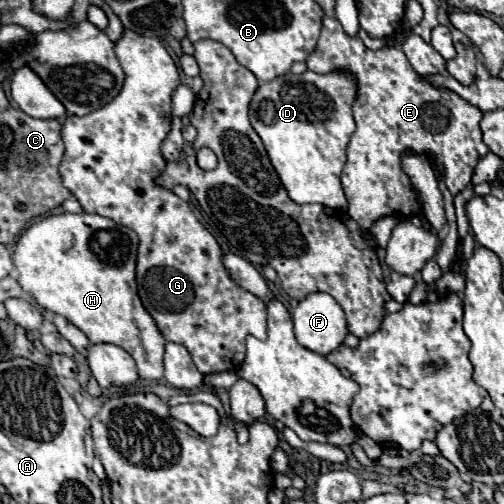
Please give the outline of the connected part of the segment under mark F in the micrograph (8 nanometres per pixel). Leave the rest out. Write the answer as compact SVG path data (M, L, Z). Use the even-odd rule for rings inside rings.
M308 294L300 300L292 320L296 340L320 356L334 352L348 334L344 310L330 294Z

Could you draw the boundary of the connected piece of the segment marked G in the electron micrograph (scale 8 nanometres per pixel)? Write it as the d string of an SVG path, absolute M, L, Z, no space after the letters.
M124 30L116 42L116 56L124 68L126 82L120 94L98 112L86 116L68 116L62 126L62 138L66 144L64 162L60 166L64 186L82 204L84 212L96 212L112 218L116 224L132 228L138 238L138 294L156 320L160 332L168 342L186 346L196 368L202 374L216 374L238 370L246 356L246 336L264 340L266 334L266 306L252 292L232 282L222 268L222 250L214 236L196 220L190 206L174 192L156 184L156 178L164 172L166 162L160 154L160 144L170 132L170 106L172 90L180 84L178 68L158 38L148 38L132 30Z

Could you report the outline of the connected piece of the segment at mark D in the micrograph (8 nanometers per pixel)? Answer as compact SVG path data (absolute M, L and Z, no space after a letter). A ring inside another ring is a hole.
M332 70L328 74L284 74L258 86L250 102L250 122L262 138L268 158L278 172L288 196L296 204L324 204L346 208L340 174L346 164L346 144L356 130L352 106L358 84L350 72Z

